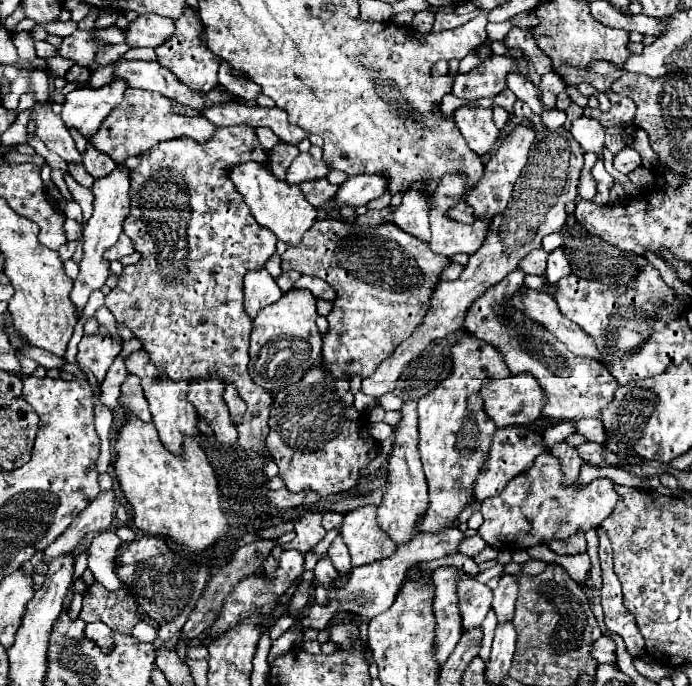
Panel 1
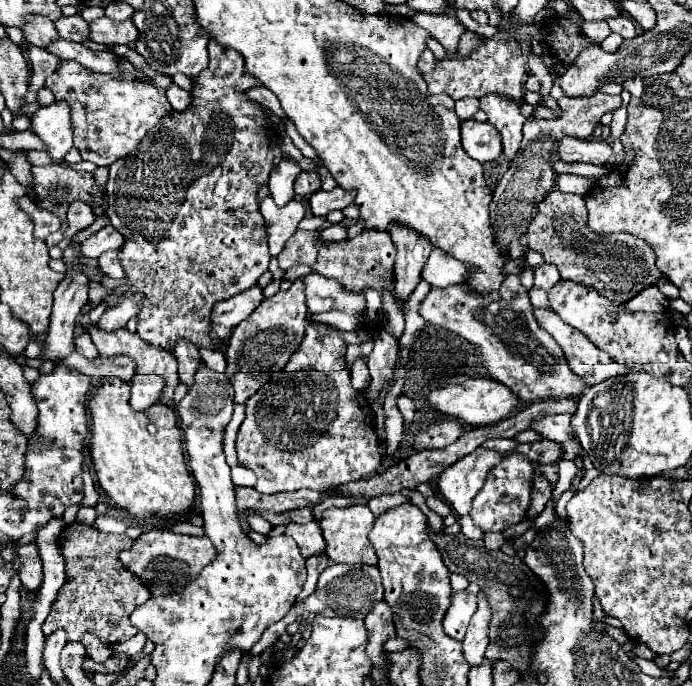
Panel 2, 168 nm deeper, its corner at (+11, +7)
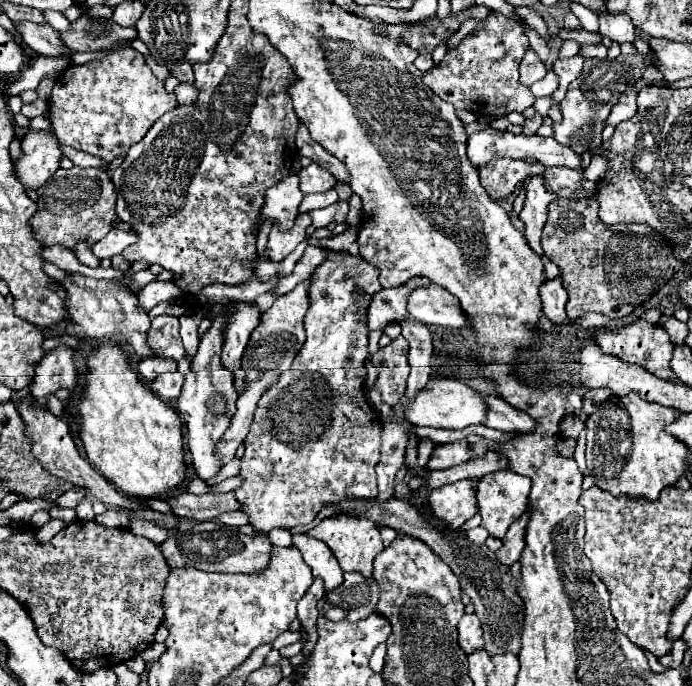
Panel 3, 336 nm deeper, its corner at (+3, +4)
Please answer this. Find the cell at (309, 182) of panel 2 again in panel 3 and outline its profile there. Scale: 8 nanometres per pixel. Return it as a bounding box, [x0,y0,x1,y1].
[298,162,336,194]

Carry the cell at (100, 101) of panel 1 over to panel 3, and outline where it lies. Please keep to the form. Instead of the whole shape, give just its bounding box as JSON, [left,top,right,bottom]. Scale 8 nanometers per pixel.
[14,132,60,190]

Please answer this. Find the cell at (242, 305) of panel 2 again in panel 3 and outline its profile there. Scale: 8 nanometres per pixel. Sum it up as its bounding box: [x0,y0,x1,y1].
[222,302,260,396]

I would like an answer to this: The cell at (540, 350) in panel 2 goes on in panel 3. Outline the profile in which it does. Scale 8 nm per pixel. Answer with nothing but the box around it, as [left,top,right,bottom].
[408,284,468,328]

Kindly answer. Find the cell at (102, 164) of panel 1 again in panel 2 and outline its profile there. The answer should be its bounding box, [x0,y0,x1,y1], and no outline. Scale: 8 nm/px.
[66,199,94,239]

